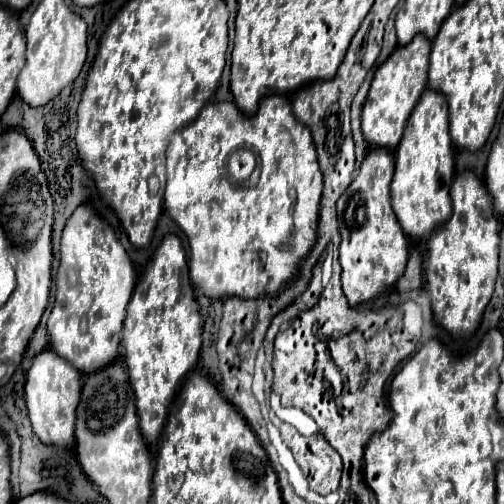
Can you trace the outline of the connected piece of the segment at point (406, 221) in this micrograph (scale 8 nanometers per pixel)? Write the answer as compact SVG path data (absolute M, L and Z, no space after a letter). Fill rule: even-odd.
M427 88L411 118L407 120L403 138L395 148L395 176L391 182L393 212L409 236L429 236L441 222L451 216L451 182L453 182L453 142L449 136L447 98Z

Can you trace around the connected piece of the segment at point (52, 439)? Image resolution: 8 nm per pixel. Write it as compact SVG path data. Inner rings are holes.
M43 350L33 358L25 382L25 400L29 408L29 420L33 432L43 444L63 444L69 446L75 440L75 408L81 396L81 374L75 366L69 366L65 358L57 356L53 350Z

